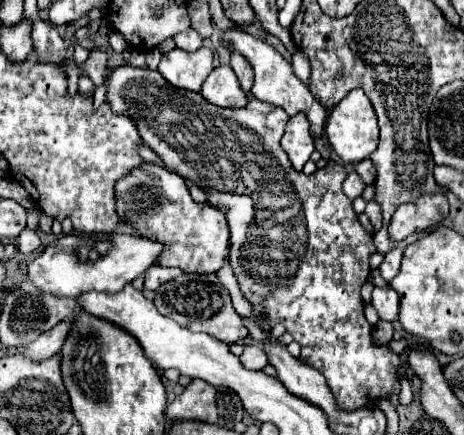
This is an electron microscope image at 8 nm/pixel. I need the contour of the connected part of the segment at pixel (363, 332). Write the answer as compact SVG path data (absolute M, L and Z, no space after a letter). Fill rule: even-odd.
M131 65L111 69L105 87L107 103L113 113L131 117L141 141L161 157L163 165L193 181L207 193L209 205L225 215L231 233L229 263L243 297L251 305L265 307L267 325L283 325L287 333L291 333L293 341L301 345L299 361L325 377L339 411L357 411L389 399L399 383L399 355L391 351L389 345L375 345L373 327L363 315L365 303L361 299L361 287L369 279L369 257L375 253L375 245L373 237L357 221L351 199L341 189L347 175L345 169L335 161L329 161L313 175L295 171L279 145L289 115L255 97L239 109L215 107L195 91L173 87L159 71Z

